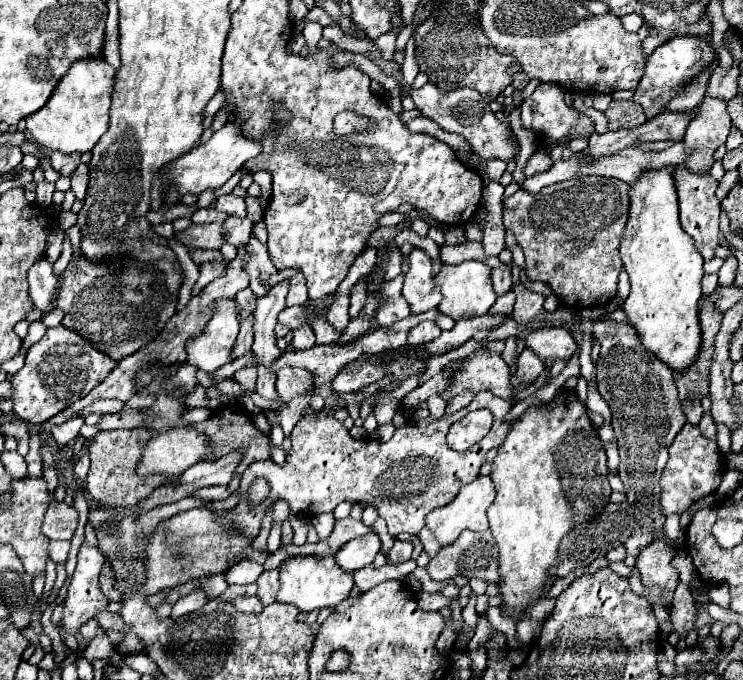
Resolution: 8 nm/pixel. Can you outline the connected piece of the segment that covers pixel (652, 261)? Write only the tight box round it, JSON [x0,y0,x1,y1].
[620,168,704,372]

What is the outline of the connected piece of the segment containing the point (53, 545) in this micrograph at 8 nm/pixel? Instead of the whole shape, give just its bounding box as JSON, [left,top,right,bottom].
[48,540,70,562]

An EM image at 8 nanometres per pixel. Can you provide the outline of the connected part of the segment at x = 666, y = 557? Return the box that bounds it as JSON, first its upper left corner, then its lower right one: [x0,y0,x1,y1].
[636,540,678,606]

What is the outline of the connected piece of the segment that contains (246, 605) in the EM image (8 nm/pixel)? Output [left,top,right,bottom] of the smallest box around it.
[232,596,264,614]

